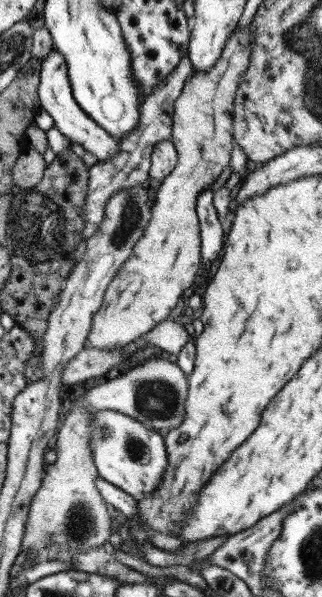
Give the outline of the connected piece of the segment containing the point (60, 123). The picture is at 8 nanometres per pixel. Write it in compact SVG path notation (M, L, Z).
M52 49L42 63L38 74L38 105L53 119L53 127L73 142L78 142L81 148L95 155L96 162L109 160L119 150L119 140L109 136L96 122L93 122L83 110L77 106L66 73L64 58Z

